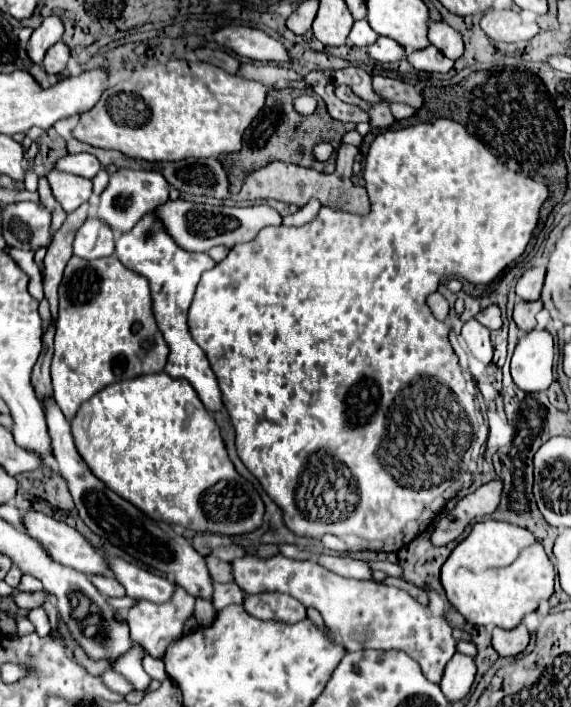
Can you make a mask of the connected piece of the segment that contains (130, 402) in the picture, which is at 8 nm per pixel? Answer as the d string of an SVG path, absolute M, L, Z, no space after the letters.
M167 373L141 375L129 381L111 383L83 403L71 421L71 433L77 451L89 469L117 495L145 511L155 521L177 523L193 531L221 535L243 535L263 525L265 505L255 487L237 473L231 463L219 425L199 401L195 389L185 379L173 379Z

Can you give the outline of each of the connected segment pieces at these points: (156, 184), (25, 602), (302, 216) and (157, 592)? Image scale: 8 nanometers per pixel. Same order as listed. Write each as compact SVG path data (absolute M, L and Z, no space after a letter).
M119 169L111 175L107 189L101 193L101 205L97 217L107 223L111 229L127 233L133 225L149 211L155 211L161 203L169 199L169 183L157 171L133 171L133 169Z
M15 591L13 597L15 597L17 607L21 607L23 611L25 611L25 609L31 611L31 609L43 607L43 603L49 601L49 595L45 595L43 591L37 591L37 593L21 593L21 591Z
M311 199L297 213L283 217L283 225L287 225L287 227L299 227L299 225L305 225L305 223L313 221L317 217L317 213L319 213L319 207L321 207L321 203L317 203L317 199Z
M105 555L105 561L109 563L109 571L125 587L129 597L147 599L153 603L165 603L171 597L175 585L171 581L167 581L165 577L155 575L139 565L127 563L121 557Z

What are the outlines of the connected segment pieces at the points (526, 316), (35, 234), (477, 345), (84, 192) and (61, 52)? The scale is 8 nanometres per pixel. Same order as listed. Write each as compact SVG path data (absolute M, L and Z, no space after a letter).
M517 301L515 303L515 311L513 311L513 321L517 323L519 331L531 331L537 327L537 321L535 321L535 315L543 309L543 303L541 301L535 301L535 303L525 303L525 301Z
M15 203L3 211L3 237L9 247L23 251L47 249L53 241L51 213L41 203Z
M469 319L463 329L461 329L461 337L465 339L465 343L469 345L471 353L485 365L491 363L493 359L493 345L489 341L489 329L485 329L481 323L477 323L475 319Z
M53 169L47 175L47 179L49 179L49 185L53 189L55 199L61 203L65 213L75 211L81 203L87 203L87 199L91 197L93 183L89 179L85 179L85 177Z
M59 41L53 47L49 47L49 51L43 59L43 69L47 71L47 75L59 75L67 67L69 57L71 57L69 47L65 47L65 43Z

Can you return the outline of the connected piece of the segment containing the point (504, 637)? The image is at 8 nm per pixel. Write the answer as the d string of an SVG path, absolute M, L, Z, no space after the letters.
M521 623L515 629L493 629L493 647L501 657L519 655L529 643L529 631Z

